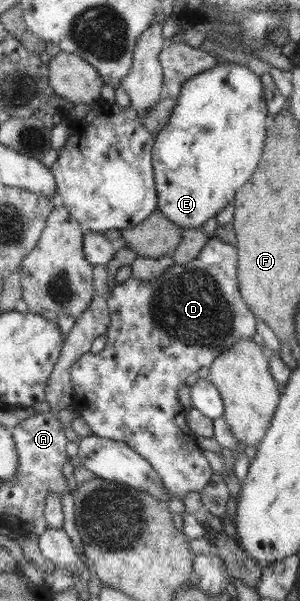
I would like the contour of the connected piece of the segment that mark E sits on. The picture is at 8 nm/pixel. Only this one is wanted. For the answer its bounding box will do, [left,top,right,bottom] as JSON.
[152,62,269,229]

